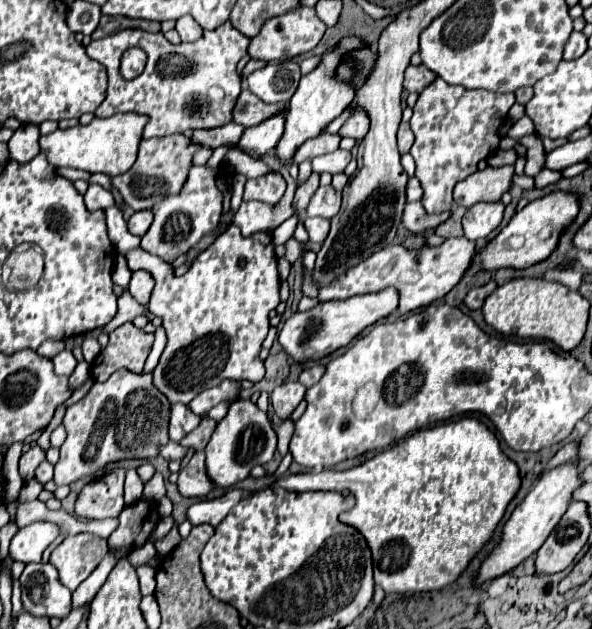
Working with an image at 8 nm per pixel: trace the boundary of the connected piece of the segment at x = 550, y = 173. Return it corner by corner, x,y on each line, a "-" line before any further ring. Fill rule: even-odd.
542,170
536,176
536,186
544,188
544,186
548,186
548,182
558,182
558,180
562,180
562,172
560,170

